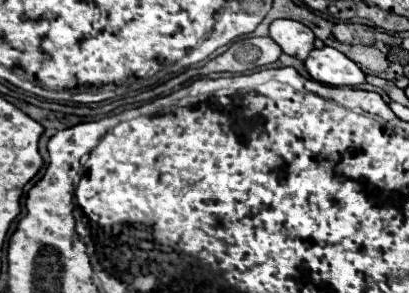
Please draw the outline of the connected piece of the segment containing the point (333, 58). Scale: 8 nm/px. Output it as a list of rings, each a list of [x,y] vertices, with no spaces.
[[[333,47],[313,49],[309,57],[303,61],[303,65],[311,79],[325,85],[357,87],[365,83],[365,73],[349,57],[345,57],[341,51]]]

